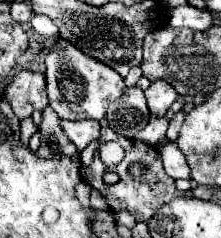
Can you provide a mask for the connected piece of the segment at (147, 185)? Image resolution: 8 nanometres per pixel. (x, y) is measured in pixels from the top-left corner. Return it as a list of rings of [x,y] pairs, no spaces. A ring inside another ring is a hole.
[[[104,128],[104,130],[102,130],[100,144],[102,144],[102,142],[108,142],[108,140],[118,140],[118,142],[122,144],[122,148],[126,150],[124,160],[122,160],[118,166],[114,166],[114,168],[106,168],[106,166],[100,162],[100,156],[98,156],[98,152],[96,152],[94,158],[92,158],[92,162],[90,162],[90,166],[84,166],[84,168],[80,170],[80,176],[82,176],[82,180],[86,180],[92,188],[96,188],[96,190],[106,198],[106,202],[108,202],[110,208],[116,208],[116,210],[126,208],[126,210],[140,222],[140,220],[150,220],[152,214],[154,214],[160,206],[164,206],[166,202],[170,202],[172,198],[176,198],[176,196],[182,194],[180,190],[176,190],[174,180],[164,172],[164,168],[162,168],[162,158],[160,158],[160,154],[158,154],[158,150],[156,150],[154,146],[144,144],[144,142],[140,142],[140,140],[126,140],[126,138],[118,136],[118,134],[114,134],[110,128]],[[132,160],[142,160],[142,162],[148,166],[148,172],[146,172],[142,178],[130,178],[130,176],[128,176],[128,166],[130,166]],[[106,172],[116,172],[116,174],[120,174],[120,182],[118,182],[118,184],[112,184],[112,186],[106,184],[104,178],[102,178]]]

